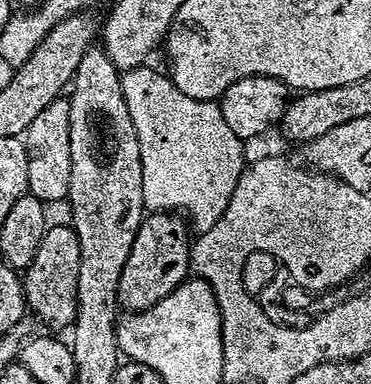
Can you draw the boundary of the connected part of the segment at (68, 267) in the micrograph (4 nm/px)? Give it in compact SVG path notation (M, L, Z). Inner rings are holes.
M48 226L43 239L35 251L33 261L22 276L23 296L30 314L35 314L43 323L51 327L70 328L75 322L75 298L77 297L77 269L79 257L74 246L63 247L59 251L59 239L74 240L75 228Z

